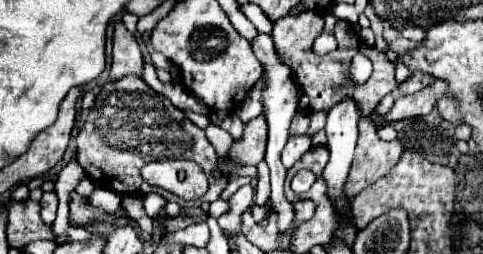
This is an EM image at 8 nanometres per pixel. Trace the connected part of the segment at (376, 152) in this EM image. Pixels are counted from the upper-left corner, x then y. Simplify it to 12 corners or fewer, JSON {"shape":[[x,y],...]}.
{"shape":[[372,118],[360,138],[346,182],[348,200],[372,186],[402,156],[398,140],[380,140]]}

